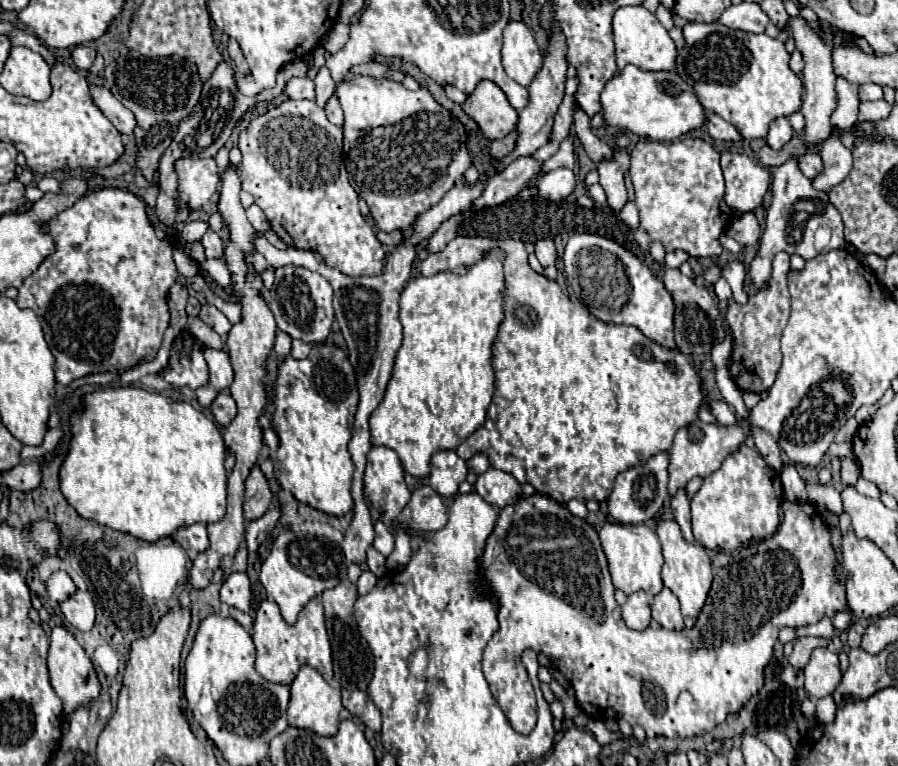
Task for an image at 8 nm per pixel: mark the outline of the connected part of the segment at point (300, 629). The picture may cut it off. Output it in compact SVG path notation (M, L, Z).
M314 597L298 615L296 625L284 623L280 609L274 601L264 601L254 617L254 645L256 645L256 671L270 683L290 685L300 665L312 665L326 681L332 681L332 651L324 627L322 603Z

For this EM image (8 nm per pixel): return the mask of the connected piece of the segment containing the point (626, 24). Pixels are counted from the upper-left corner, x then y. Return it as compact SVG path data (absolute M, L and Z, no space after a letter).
M642 5L638 7L620 7L614 13L612 21L614 45L616 45L616 65L618 71L626 65L636 65L644 71L674 71L676 69L676 45L670 39L668 31L660 25L656 15L652 15Z

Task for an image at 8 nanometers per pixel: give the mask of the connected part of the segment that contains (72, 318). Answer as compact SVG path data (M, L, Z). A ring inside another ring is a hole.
M100 189L94 191L92 195L80 199L72 209L62 211L50 225L46 225L46 231L52 233L54 241L56 241L56 253L46 257L42 261L42 265L38 267L36 273L32 273L30 277L26 277L26 281L22 283L22 287L18 289L18 299L16 303L20 305L20 309L32 309L44 329L46 335L46 343L56 359L54 371L56 371L56 381L60 385L68 385L74 379L86 377L86 375L94 375L94 373L118 373L124 369L132 369L136 365L142 365L146 361L152 361L162 345L164 333L168 329L170 323L170 309L168 309L168 291L170 287L176 283L178 279L178 271L174 265L174 257L172 257L172 243L168 239L160 239L154 233L152 223L148 221L146 215L146 205L142 199L138 199L134 193L130 191L122 191L122 189Z

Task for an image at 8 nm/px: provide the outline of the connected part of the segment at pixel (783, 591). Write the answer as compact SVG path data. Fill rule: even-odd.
M540 493L520 499L516 505L506 505L500 511L500 519L488 537L482 555L482 569L484 589L492 593L500 605L500 627L484 649L482 669L500 709L522 735L528 735L537 721L534 688L522 663L522 653L526 649L538 649L548 655L552 667L570 681L576 701L588 717L626 719L630 725L640 725L648 739L658 735L670 739L694 737L720 725L728 713L738 711L758 693L764 683L764 667L774 657L780 629L796 629L822 617L832 619L846 609L844 573L840 555L832 545L830 529L814 505L792 501L782 503L782 519L772 537L734 553L732 561L716 571L706 605L690 631L684 629L676 633L650 627L644 631L628 629L620 605L614 601L614 587L610 583L610 571L598 533L564 505ZM682 691L688 691L694 701L682 701Z

